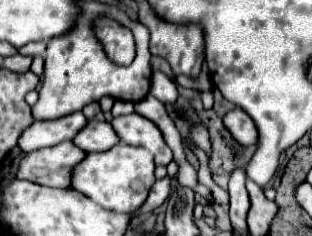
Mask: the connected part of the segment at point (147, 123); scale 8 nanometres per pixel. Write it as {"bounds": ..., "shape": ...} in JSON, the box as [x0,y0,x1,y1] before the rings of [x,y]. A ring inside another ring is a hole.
{"bounds":[110,113,172,165],"shape":[[[138,113],[120,115],[110,121],[118,139],[126,145],[142,145],[154,153],[156,165],[168,165],[172,161],[172,151],[164,143],[160,129],[146,117]]]}

